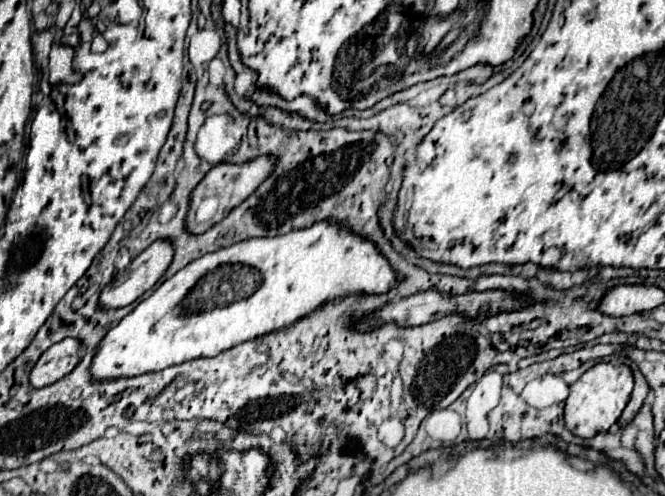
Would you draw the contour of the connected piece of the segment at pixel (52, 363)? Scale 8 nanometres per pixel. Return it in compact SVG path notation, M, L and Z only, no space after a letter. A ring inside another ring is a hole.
M64 339L52 345L48 351L44 351L38 363L34 365L34 369L30 371L30 377L28 377L30 385L34 389L42 389L46 385L56 383L60 377L68 375L76 367L78 347L80 347L80 341Z

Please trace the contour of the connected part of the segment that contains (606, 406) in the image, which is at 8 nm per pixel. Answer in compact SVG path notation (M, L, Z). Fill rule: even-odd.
M596 363L574 385L570 385L570 395L564 407L566 427L578 437L594 437L600 431L608 431L620 419L630 399L632 385L634 385L634 379L628 365Z

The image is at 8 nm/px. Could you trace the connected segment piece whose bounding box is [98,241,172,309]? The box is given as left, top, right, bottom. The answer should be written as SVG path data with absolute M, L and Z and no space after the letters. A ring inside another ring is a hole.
M156 241L146 251L142 251L130 269L118 271L118 275L102 289L98 297L100 309L120 309L134 303L144 291L154 287L154 283L164 275L172 261L172 245L168 241Z

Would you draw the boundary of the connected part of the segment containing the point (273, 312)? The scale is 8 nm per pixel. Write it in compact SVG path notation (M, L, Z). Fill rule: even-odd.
M320 221L308 229L298 229L288 235L240 241L190 261L174 277L166 279L148 299L142 299L134 311L112 327L98 343L90 363L90 377L92 381L114 381L162 371L188 359L214 357L242 341L282 329L328 301L356 291L386 293L396 281L396 273L388 261L380 257L378 249L372 249L368 241L360 241L360 237L348 233L344 225L328 225L328 221Z

